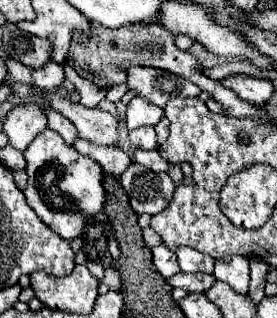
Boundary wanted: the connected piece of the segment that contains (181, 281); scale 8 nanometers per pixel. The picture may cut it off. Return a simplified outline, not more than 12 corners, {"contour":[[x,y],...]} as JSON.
{"contour":[[175,274],[171,288],[207,292],[215,282],[209,274]]}

